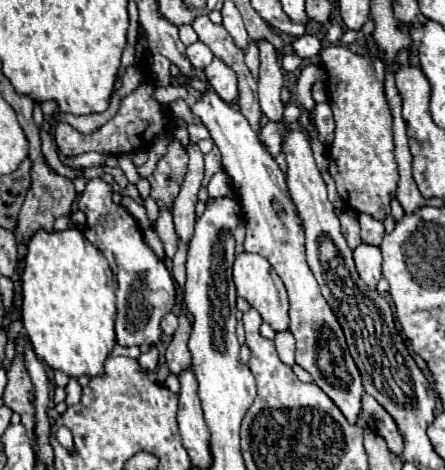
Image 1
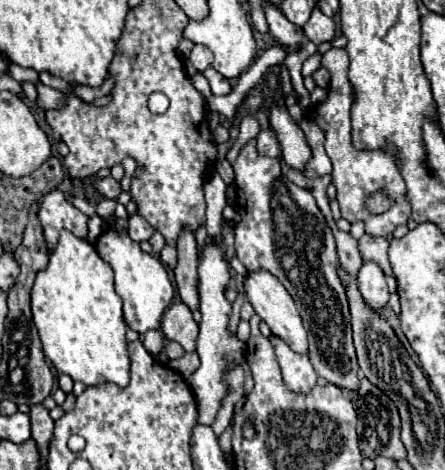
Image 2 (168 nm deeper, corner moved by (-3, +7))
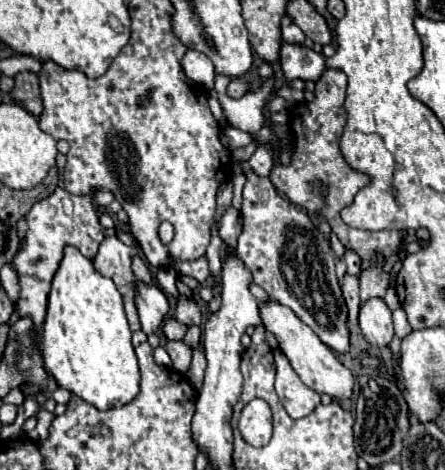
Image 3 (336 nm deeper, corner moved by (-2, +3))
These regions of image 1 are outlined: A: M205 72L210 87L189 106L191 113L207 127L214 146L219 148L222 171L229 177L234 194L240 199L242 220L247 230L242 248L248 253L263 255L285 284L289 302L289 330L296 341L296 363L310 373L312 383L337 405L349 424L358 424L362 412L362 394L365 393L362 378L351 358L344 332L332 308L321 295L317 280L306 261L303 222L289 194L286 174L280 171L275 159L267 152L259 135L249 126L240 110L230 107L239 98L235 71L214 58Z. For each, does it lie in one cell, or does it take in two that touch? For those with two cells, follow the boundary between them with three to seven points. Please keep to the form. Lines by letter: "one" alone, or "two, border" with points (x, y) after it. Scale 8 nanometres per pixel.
A: two, border (209, 87), (220, 96), (230, 105)

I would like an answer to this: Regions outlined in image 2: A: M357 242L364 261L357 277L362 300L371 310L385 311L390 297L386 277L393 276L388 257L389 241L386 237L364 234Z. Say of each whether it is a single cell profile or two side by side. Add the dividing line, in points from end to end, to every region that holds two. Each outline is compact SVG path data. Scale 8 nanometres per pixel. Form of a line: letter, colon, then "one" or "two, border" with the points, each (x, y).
A: two, border (364, 262), (366, 260), (373, 261), (385, 277)

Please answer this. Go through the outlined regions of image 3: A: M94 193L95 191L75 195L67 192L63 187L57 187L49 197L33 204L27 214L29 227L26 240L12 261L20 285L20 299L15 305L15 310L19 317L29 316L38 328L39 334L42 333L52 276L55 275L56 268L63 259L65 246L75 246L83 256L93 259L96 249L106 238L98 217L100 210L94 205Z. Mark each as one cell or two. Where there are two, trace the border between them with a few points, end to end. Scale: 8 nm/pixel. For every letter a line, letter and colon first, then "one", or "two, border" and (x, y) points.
A: one

